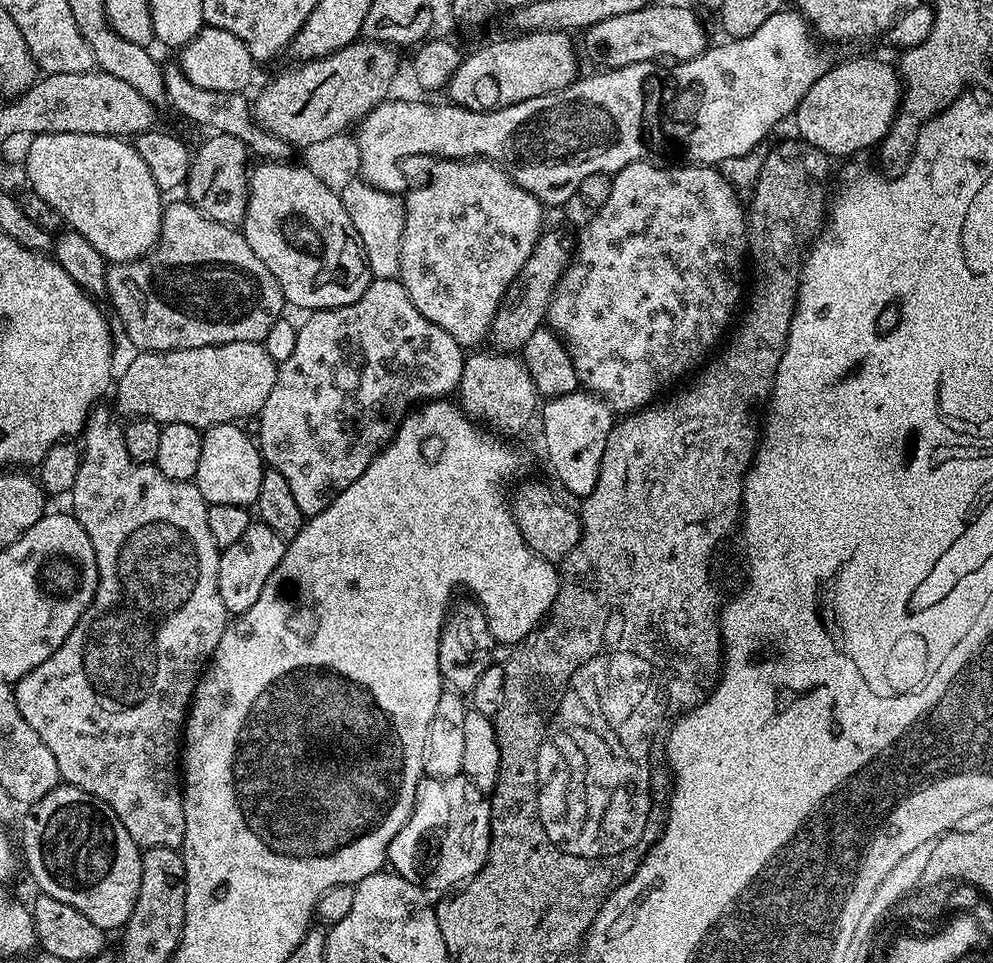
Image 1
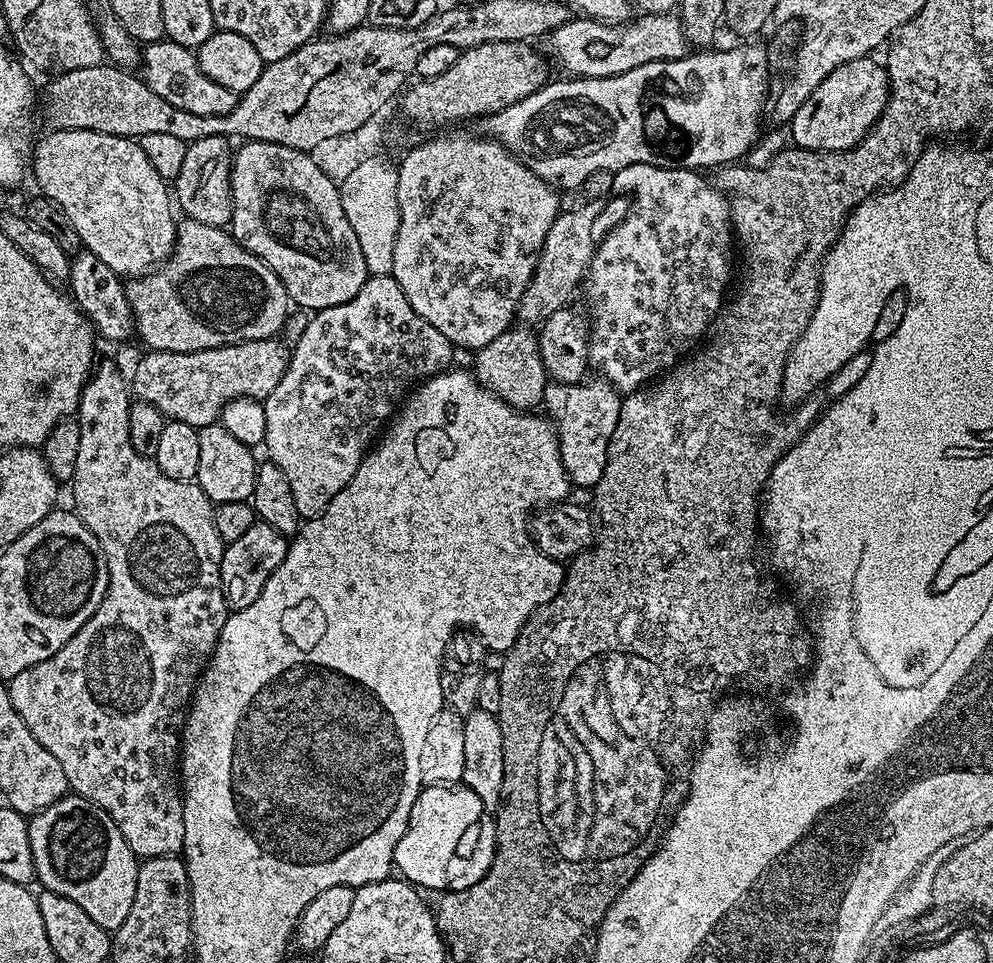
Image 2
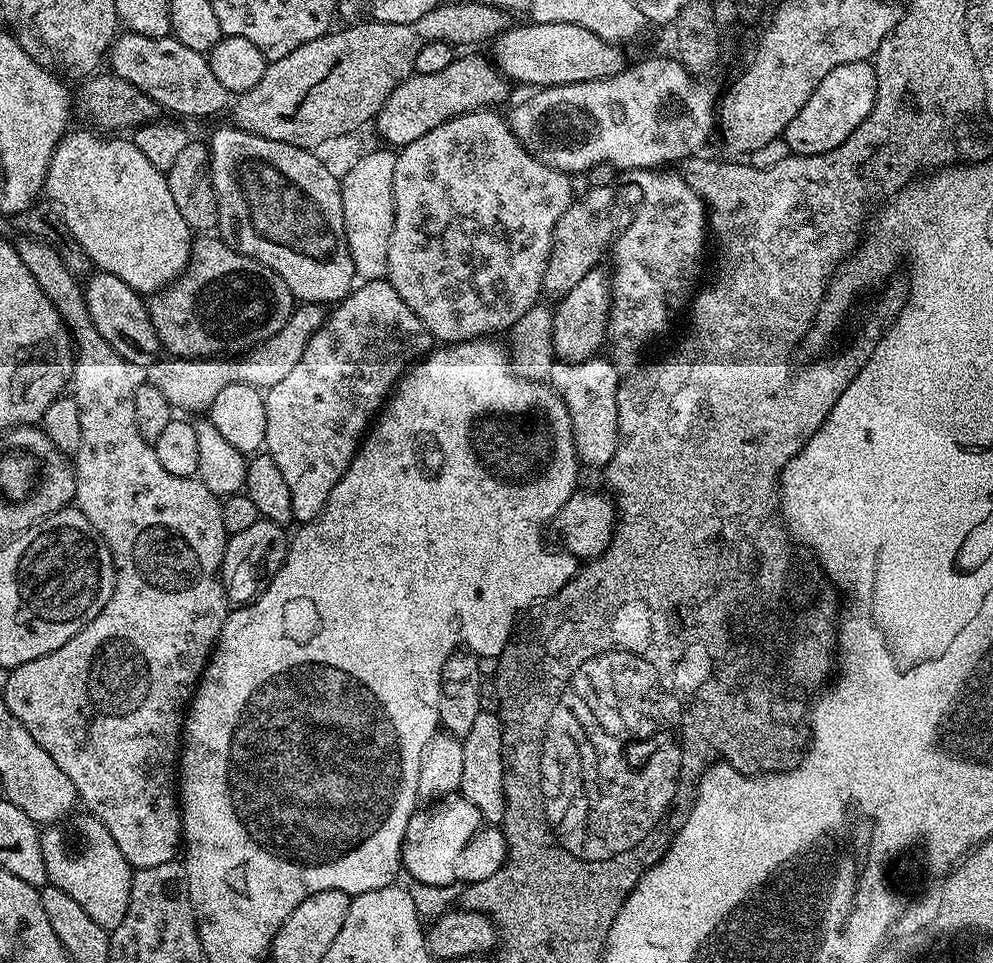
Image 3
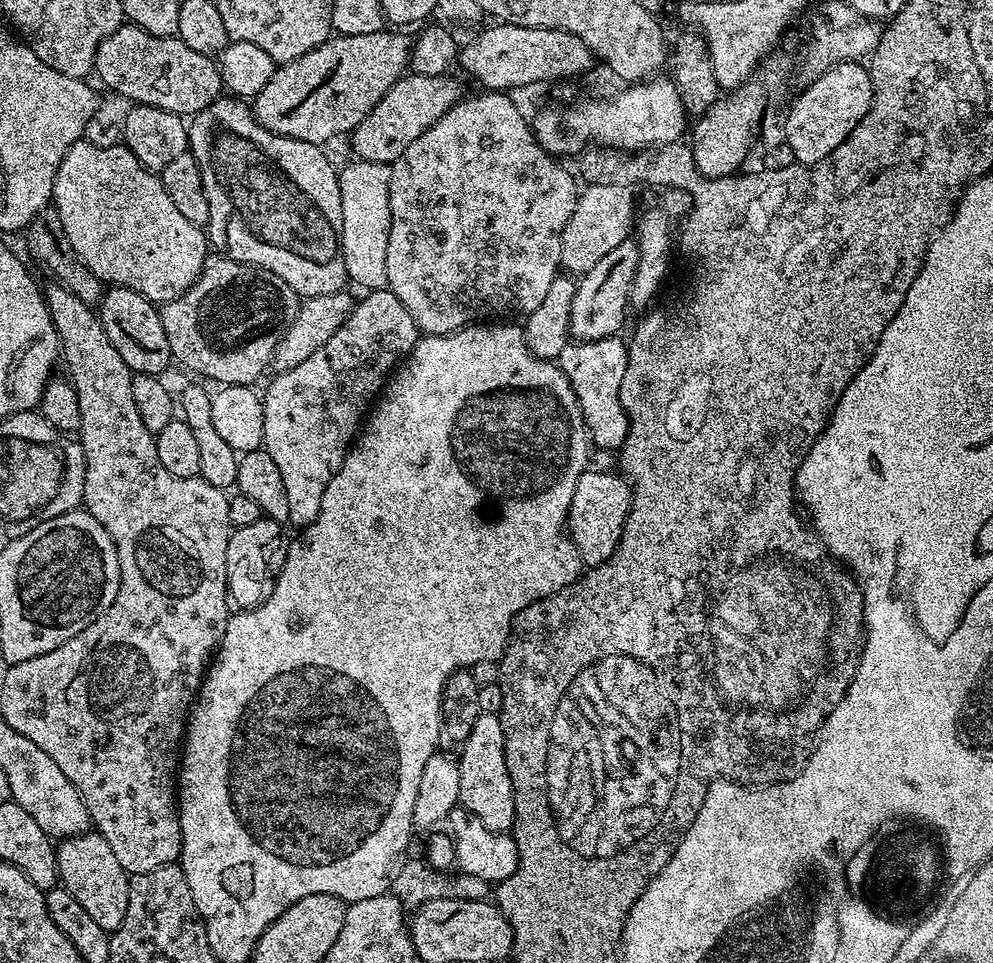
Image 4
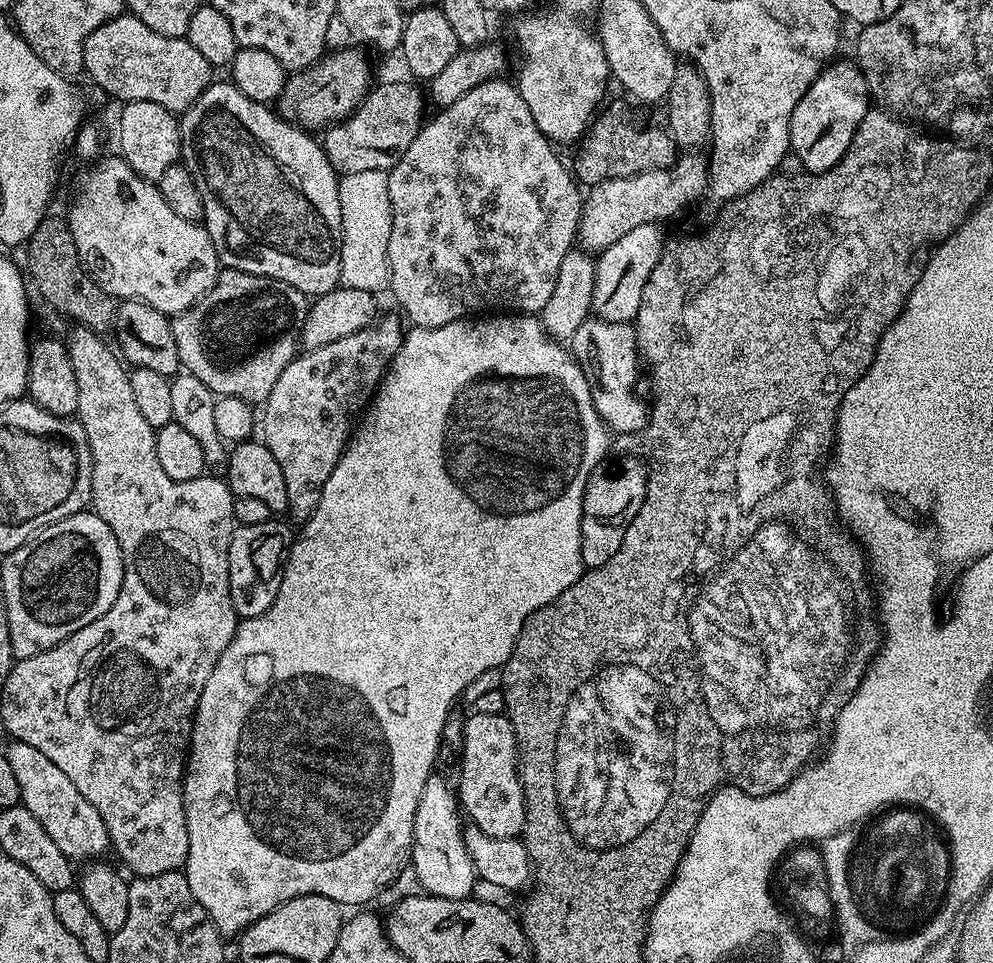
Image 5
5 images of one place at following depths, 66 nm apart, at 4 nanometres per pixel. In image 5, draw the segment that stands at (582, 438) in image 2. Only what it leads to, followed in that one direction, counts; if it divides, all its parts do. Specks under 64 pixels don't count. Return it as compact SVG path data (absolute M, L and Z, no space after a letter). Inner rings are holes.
M589 318L574 330L570 341L570 351L588 380L594 406L603 418L604 424L613 433L640 432L648 426L649 405L644 405L642 397L636 393L636 383L640 380L642 361L636 350L636 330L631 323L615 324Z

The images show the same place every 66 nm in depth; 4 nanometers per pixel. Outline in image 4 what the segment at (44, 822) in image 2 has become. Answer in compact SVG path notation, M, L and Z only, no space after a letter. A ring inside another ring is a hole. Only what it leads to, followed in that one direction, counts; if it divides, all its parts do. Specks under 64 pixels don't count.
M95 830L63 837L56 844L56 861L62 887L78 898L78 903L89 912L94 922L98 922L98 926L102 926L104 932L116 932L118 926L122 926L122 918L126 918L129 875L122 870L114 850L110 850L110 842Z

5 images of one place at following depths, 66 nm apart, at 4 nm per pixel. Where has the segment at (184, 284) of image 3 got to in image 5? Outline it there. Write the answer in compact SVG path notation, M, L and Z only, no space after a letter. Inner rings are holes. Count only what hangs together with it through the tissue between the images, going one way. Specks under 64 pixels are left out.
M224 268L214 286L193 308L171 317L180 367L187 375L198 378L198 382L206 382L208 389L217 397L233 396L251 406L263 405L270 390L274 390L274 382L278 382L282 370L286 370L286 366L298 355L295 344L297 346L301 339L301 328L309 307L309 297L286 282Z

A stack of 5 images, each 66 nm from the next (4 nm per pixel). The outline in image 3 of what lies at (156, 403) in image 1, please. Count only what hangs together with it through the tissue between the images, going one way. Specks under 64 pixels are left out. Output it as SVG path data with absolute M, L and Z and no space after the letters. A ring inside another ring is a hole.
M301 303L297 305L291 314L291 318L287 320L286 324L282 326L280 330L270 338L263 341L263 343L257 345L250 351L243 353L240 356L230 357L173 357L166 356L157 360L153 364L149 364L145 369L144 375L147 383L154 385L156 388L164 389L167 395L167 400L171 402L175 409L186 410L188 412L200 412L196 414L202 414L209 411L211 404L214 402L214 398L218 396L218 393L226 386L230 386L234 383L244 383L246 385L252 385L257 388L273 388L278 382L282 382L283 379L290 374L291 370L294 370L295 363L302 358L302 353L306 348L306 344L309 338L313 336L318 329L324 324L324 317L326 310L323 305L320 304L305 304Z

